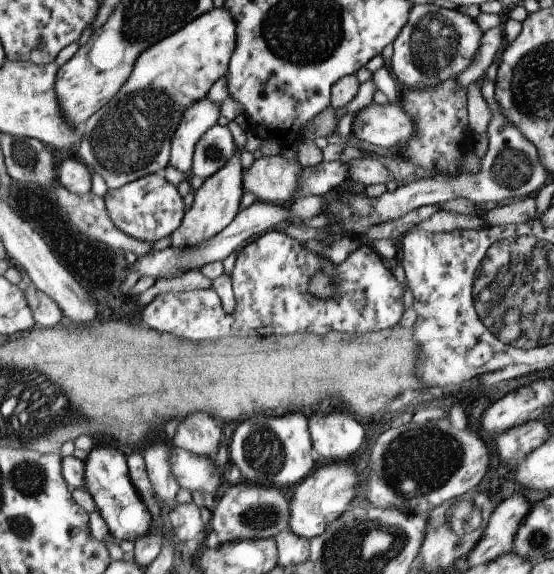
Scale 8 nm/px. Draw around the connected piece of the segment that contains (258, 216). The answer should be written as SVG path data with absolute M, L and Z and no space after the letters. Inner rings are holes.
M316 195L302 197L297 201L290 202L290 204L282 203L280 205L254 201L247 208L240 209L234 215L230 224L209 241L204 241L190 248L173 249L172 247L166 247L161 251L150 252L150 254L146 254L144 257L136 258L135 262L129 266L127 274L134 271L139 272L140 276L150 275L157 279L162 276L169 279L188 270L200 269L201 266L208 262L224 260L230 252L238 251L241 247L246 246L249 241L252 241L254 237L263 232L270 231L270 228L280 224L282 220L299 222L305 218L316 216L320 212L323 214L323 196L322 198Z

